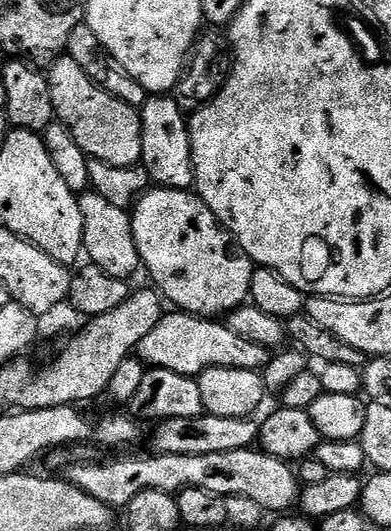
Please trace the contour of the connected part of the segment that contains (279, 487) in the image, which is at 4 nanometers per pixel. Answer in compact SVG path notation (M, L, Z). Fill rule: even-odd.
M248 447L232 453L203 453L200 457L184 457L181 453L126 455L123 459L110 459L107 463L78 463L72 467L69 468L68 482L88 493L88 497L96 497L96 501L115 509L125 509L128 501L132 501L136 493L144 493L144 489L177 493L191 487L208 489L208 493L223 497L248 497L256 501L264 513L286 513L297 504L300 494L300 480L287 460Z

